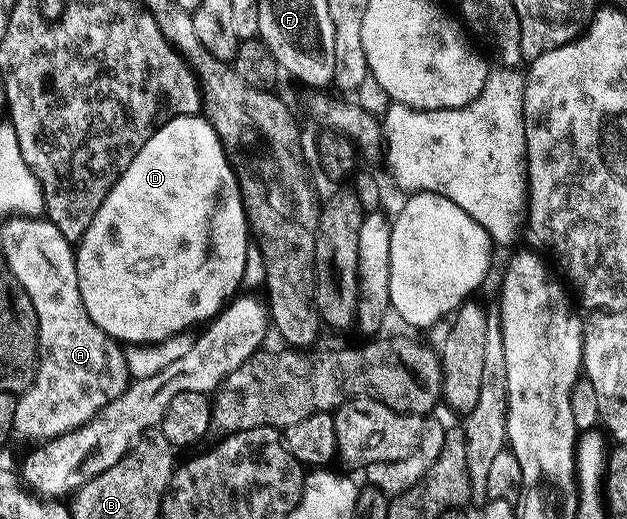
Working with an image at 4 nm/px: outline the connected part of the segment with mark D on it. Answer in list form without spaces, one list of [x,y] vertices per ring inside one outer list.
[[[203,116],[172,117],[165,125],[155,129],[146,139],[146,147],[134,155],[130,167],[114,183],[114,187],[106,195],[102,207],[94,215],[90,227],[78,242],[75,250],[76,270],[78,271],[78,291],[82,295],[82,303],[94,319],[94,323],[107,337],[115,341],[127,343],[129,346],[153,345],[170,337],[187,334],[191,325],[203,326],[212,320],[225,304],[237,296],[240,280],[244,277],[244,268],[248,265],[248,245],[250,249],[250,226],[244,213],[244,199],[240,194],[240,181],[228,156],[224,154],[224,144],[218,139],[212,124]]]

